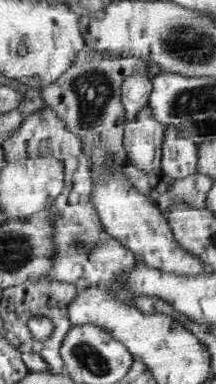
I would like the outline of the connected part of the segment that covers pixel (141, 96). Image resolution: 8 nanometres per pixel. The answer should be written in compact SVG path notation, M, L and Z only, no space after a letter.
M136 74L123 80L122 102L126 107L126 122L132 121L150 102L154 90L153 79Z

